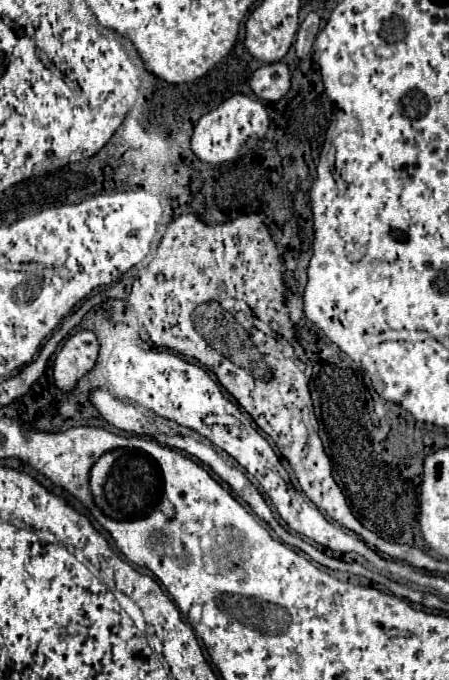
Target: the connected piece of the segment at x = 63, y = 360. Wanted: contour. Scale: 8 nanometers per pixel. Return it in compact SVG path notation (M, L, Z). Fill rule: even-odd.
M77 331L67 337L59 355L55 357L55 385L61 391L71 391L89 369L93 369L99 355L99 343L93 331Z

